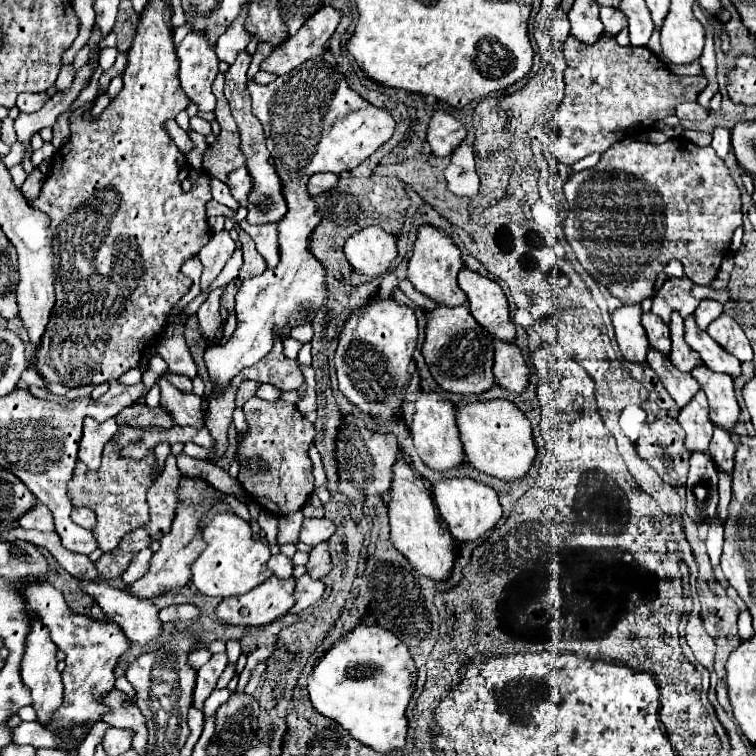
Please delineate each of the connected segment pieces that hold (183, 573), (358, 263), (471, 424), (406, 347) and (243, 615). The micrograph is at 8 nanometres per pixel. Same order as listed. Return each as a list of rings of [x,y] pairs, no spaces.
[[[183,477],[181,487],[179,487],[179,509],[177,509],[179,513],[175,515],[173,529],[159,541],[159,551],[153,553],[147,573],[143,577],[139,577],[139,581],[133,581],[131,585],[125,587],[129,593],[135,593],[135,597],[139,597],[139,599],[153,601],[155,597],[159,597],[167,591],[181,589],[191,583],[191,571],[189,571],[191,561],[195,561],[195,557],[199,557],[201,549],[205,549],[201,529],[199,529],[199,519],[209,509],[209,505],[213,505],[215,501],[219,501],[219,499],[215,497],[215,493],[211,493],[211,487],[207,487],[205,481]]]
[[[371,225],[351,235],[345,241],[343,251],[355,271],[369,277],[377,277],[383,275],[397,259],[395,241],[395,235],[387,233],[377,225]]]
[[[507,399],[473,401],[463,407],[457,407],[457,427],[461,433],[467,463],[487,475],[505,481],[517,481],[529,471],[537,455],[529,419],[515,403]]]
[[[375,295],[369,303],[351,311],[343,325],[333,359],[339,391],[363,413],[369,413],[379,421],[391,421],[397,417],[409,385],[407,365],[413,357],[417,335],[417,317],[413,309],[401,305],[393,297],[381,299]]]
[[[269,577],[263,585],[251,589],[243,597],[223,599],[215,615],[227,625],[241,627],[259,627],[283,617],[295,603],[293,599],[295,579],[277,579]]]

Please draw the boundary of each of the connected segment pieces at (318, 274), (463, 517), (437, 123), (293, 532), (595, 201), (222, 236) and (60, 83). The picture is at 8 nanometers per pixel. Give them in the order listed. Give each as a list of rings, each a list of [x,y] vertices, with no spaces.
[[[321,57],[309,59],[295,71],[285,73],[285,85],[255,85],[255,81],[249,81],[247,89],[253,99],[253,115],[263,123],[267,149],[283,181],[289,211],[287,217],[279,221],[279,265],[239,285],[235,303],[237,329],[225,345],[213,345],[205,351],[205,365],[213,385],[227,385],[241,369],[265,357],[271,351],[273,335],[281,335],[285,323],[293,327],[307,323],[315,317],[315,311],[325,305],[325,269],[307,251],[309,235],[319,223],[315,215],[317,207],[309,201],[307,181],[319,171],[339,175],[355,169],[389,141],[395,131],[391,113],[359,97],[347,85],[345,77]]]
[[[451,477],[437,481],[433,485],[433,499],[443,521],[449,525],[449,531],[457,541],[475,541],[501,519],[501,503],[497,499],[497,493],[481,481],[469,477]]]
[[[439,109],[433,111],[433,117],[427,127],[427,141],[435,155],[439,157],[451,155],[465,137],[467,137],[467,129],[459,119]]]
[[[297,511],[297,513],[291,513],[291,515],[285,515],[285,517],[279,517],[279,535],[277,535],[277,541],[279,545],[283,543],[291,543],[299,537],[299,527],[303,523],[303,511]]]
[[[673,137],[661,145],[631,141],[629,145],[617,145],[607,157],[607,165],[573,173],[565,181],[565,197],[571,207],[565,237],[583,269],[627,305],[641,303],[653,293],[657,275],[671,259],[683,263],[685,275],[691,281],[709,285],[717,277],[723,257],[729,253],[735,229],[743,225],[741,193],[723,159],[711,145],[699,147],[683,137]]]
[[[219,231],[219,233],[213,233],[209,243],[199,251],[199,259],[203,263],[203,275],[201,275],[199,287],[203,293],[209,291],[211,283],[215,281],[215,277],[221,273],[227,259],[231,257],[233,249],[235,249],[235,241],[231,239],[231,235],[227,231]]]
[[[65,65],[65,67],[61,67],[61,73],[59,73],[57,81],[55,81],[55,87],[57,87],[57,91],[63,91],[63,89],[71,87],[71,81],[73,81],[73,77],[75,77],[75,71],[73,71],[73,67],[71,67],[71,65]]]

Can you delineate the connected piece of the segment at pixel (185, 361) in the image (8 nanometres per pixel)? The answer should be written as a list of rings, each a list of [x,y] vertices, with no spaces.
[[[181,311],[175,317],[175,333],[169,339],[161,339],[157,343],[157,353],[165,359],[165,363],[169,365],[169,369],[173,373],[179,375],[187,375],[187,377],[195,377],[197,375],[197,365],[185,345],[185,337],[183,337],[183,325],[179,325],[179,317]]]

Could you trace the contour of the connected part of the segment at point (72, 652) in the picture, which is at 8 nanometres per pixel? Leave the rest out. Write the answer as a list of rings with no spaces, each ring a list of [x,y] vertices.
[[[47,581],[27,585],[25,589],[25,599],[29,601],[31,611],[37,613],[39,621],[49,629],[53,643],[65,653],[65,669],[63,669],[63,687],[65,687],[65,697],[63,705],[55,711],[49,729],[67,729],[75,723],[97,723],[99,717],[107,711],[99,703],[101,693],[108,693],[115,687],[115,663],[117,659],[129,651],[131,641],[125,637],[123,629],[115,625],[115,621],[105,619],[105,621],[93,621],[93,617],[73,613],[63,595],[49,585]]]

